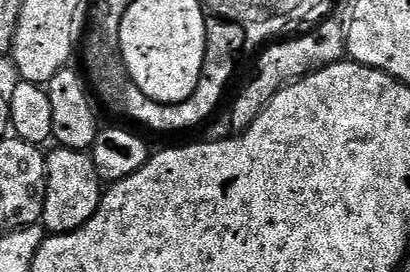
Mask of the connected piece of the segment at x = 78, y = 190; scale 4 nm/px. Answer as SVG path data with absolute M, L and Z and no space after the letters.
M53 148L53 151L48 151L45 167L49 173L49 179L41 222L46 231L54 235L80 230L91 220L91 216L95 216L103 193L103 183L101 177L95 172L92 157L83 150Z

